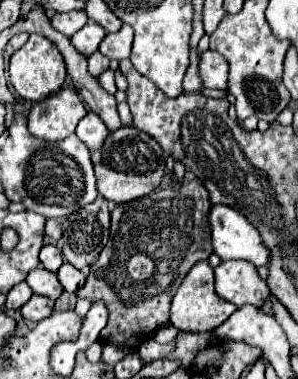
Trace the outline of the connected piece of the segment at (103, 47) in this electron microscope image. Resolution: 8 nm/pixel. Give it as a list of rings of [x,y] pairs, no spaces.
[[[122,25],[120,31],[116,33],[108,33],[104,37],[104,41],[100,43],[98,51],[108,57],[108,59],[126,59],[130,57],[130,47],[132,47],[132,37],[134,37],[134,31],[130,25]]]

